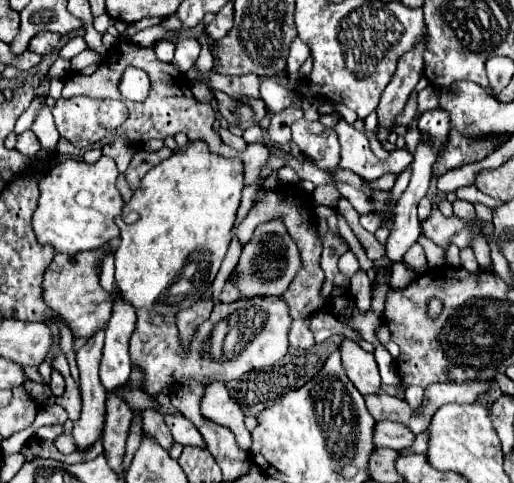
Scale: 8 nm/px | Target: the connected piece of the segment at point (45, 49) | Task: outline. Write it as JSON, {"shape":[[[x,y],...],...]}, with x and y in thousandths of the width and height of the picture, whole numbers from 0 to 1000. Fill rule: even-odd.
{"shape":[[[74,68],[58,85],[58,106],[89,114],[89,110],[97,110],[113,93],[113,85],[117,85],[117,72],[109,72],[109,68]]]}

